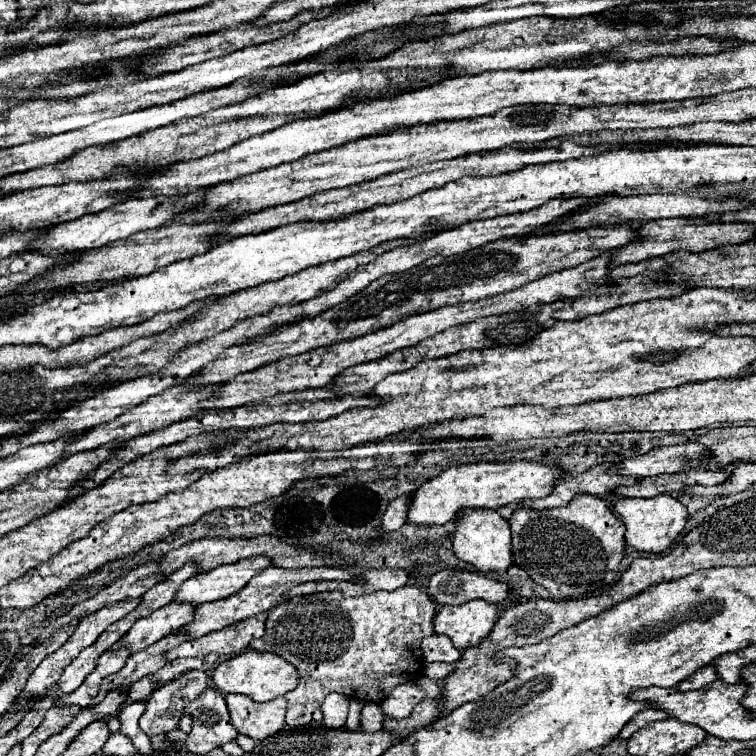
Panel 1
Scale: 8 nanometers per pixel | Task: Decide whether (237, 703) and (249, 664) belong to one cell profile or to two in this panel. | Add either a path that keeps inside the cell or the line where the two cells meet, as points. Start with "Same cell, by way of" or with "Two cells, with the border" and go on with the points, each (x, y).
Two cells, with the border (225, 695), (231, 693), (245, 694), (252, 698), (254, 702), (259, 703), (266, 703), (278, 696), (284, 696)

